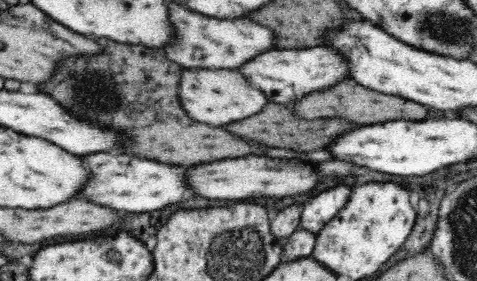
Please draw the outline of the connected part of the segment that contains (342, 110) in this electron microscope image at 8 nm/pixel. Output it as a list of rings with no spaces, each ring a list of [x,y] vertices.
[[[352,80],[342,82],[342,86],[334,86],[334,90],[326,90],[326,94],[312,94],[310,98],[302,98],[302,102],[296,102],[292,106],[294,110],[298,110],[298,114],[302,114],[302,118],[346,118],[358,124],[378,124],[378,122],[388,122],[394,118],[406,118],[406,120],[428,118],[428,108],[398,96],[366,90],[354,84]]]

